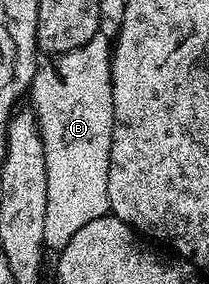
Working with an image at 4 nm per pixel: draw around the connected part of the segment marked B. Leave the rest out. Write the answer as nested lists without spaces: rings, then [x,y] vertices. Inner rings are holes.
[[[99,33],[92,37],[92,41],[88,41],[84,45],[80,45],[80,49],[69,51],[63,55],[53,56],[50,63],[43,62],[39,66],[38,72],[34,75],[34,80],[30,82],[28,99],[31,99],[32,110],[38,117],[38,129],[42,134],[42,144],[44,145],[44,165],[48,173],[48,211],[44,217],[44,241],[47,248],[51,252],[61,253],[68,241],[80,229],[84,229],[84,225],[88,225],[88,221],[96,221],[96,217],[104,217],[110,214],[110,202],[108,201],[108,169],[110,168],[110,150],[112,149],[112,129],[114,128],[114,102],[112,101],[112,84],[110,83],[110,60],[112,58],[112,39]]]

